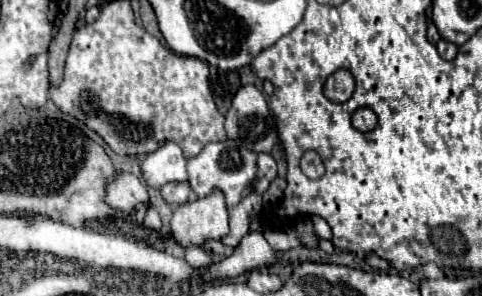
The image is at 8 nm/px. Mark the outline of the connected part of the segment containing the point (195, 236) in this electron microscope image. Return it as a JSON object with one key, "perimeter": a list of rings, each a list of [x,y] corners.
{"perimeter":[[[221,189],[175,207],[171,235],[181,247],[199,247],[209,239],[219,241],[229,233],[229,207]]]}

